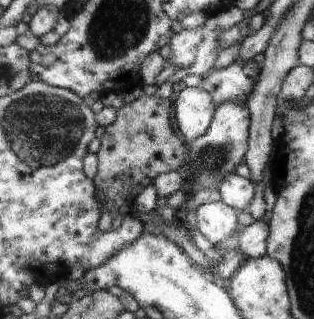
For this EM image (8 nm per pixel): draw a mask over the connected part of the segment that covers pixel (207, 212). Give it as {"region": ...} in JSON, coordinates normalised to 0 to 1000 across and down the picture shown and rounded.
{"region":[[[713,627],[662,633],[627,661],[627,721],[697,784],[755,724],[761,668]]]}

